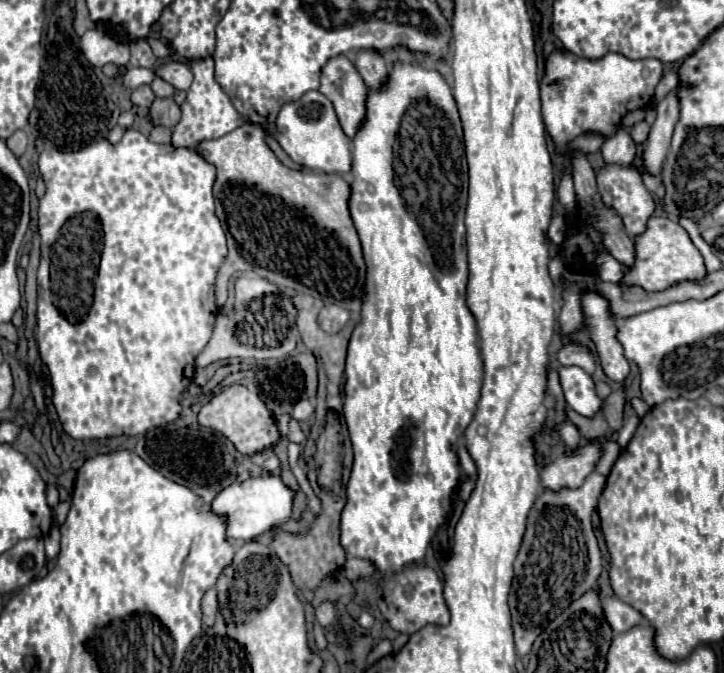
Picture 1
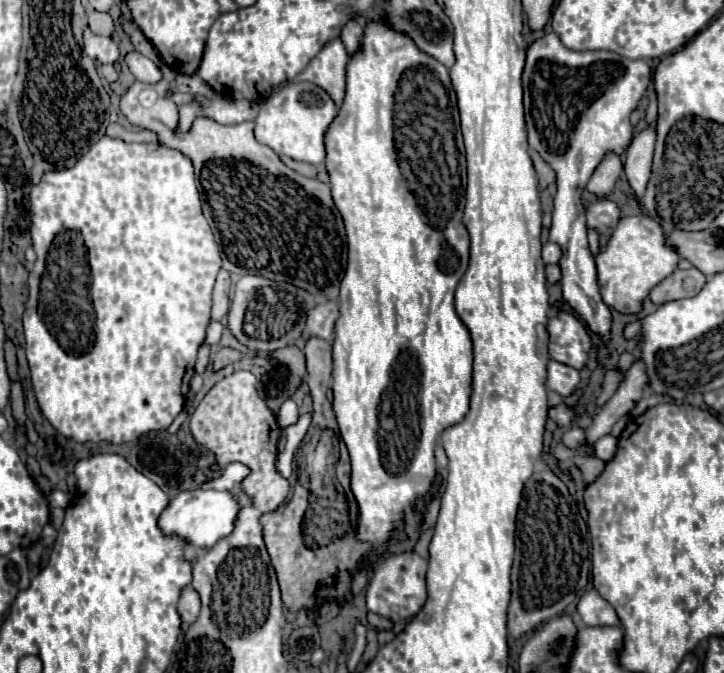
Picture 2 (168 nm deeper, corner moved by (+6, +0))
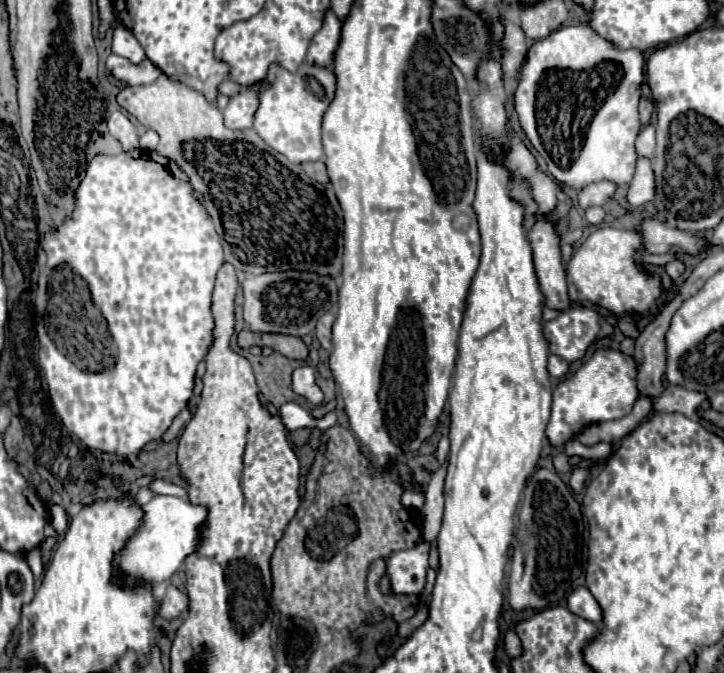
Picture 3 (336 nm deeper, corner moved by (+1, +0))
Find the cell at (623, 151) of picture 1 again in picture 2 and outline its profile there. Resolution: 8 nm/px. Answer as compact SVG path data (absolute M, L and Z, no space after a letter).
M615 153L605 155L605 159L601 161L601 165L595 169L593 177L589 179L587 191L593 193L595 197L607 197L613 191L615 181L619 179L621 171L623 171L621 157L617 157Z

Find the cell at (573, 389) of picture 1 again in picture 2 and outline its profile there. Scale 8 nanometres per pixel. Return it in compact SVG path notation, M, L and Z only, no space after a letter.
M549 361L549 371L547 371L547 387L557 391L561 397L567 397L573 393L573 389L579 383L579 371L573 367L567 367L559 361Z

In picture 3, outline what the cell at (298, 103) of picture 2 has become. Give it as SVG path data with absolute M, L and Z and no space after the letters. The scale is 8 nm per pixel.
M302 63L296 73L290 73L290 71L282 69L282 67L278 67L278 65L272 65L270 71L268 71L266 81L270 83L270 87L264 89L264 91L260 91L260 83L254 85L254 89L260 93L260 107L258 107L256 117L254 117L254 131L264 139L264 143L268 143L274 151L282 153L292 163L320 161L324 157L322 141L320 141L320 125L322 125L324 111L328 109L328 105L332 103L334 93L336 93L336 77L334 77L334 73L328 71L328 69L312 67L308 63Z

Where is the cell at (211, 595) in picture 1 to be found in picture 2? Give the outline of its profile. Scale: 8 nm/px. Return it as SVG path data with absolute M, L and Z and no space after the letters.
M191 585L181 589L181 597L179 597L179 603L177 603L177 613L185 623L193 623L197 619L197 615L199 615L199 595Z

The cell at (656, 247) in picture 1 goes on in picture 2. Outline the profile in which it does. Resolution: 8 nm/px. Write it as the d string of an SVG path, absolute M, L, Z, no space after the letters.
M623 217L613 229L605 247L601 247L595 255L597 283L605 305L625 315L639 313L649 291L667 275L671 275L677 263L679 255L675 255L675 251L665 245L665 233L651 217Z

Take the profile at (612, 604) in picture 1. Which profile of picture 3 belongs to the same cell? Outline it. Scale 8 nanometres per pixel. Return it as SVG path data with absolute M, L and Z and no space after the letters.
M578 587L576 591L572 591L572 595L568 597L568 609L582 619L588 619L592 623L602 623L600 605L586 587Z

